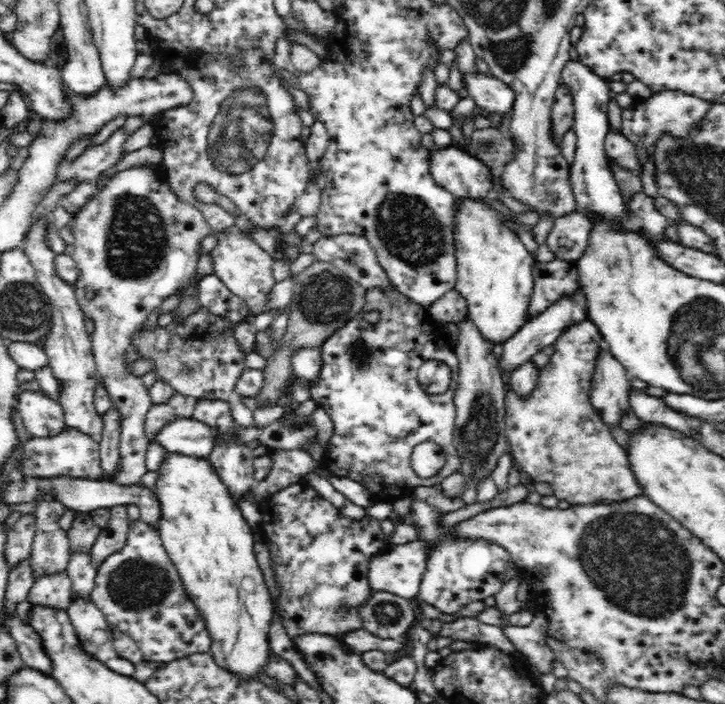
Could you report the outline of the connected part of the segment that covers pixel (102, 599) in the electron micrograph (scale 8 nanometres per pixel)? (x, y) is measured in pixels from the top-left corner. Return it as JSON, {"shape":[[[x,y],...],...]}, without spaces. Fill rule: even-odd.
{"shape":[[[142,518],[131,520],[126,542],[120,550],[97,564],[91,599],[104,611],[114,631],[125,633],[143,652],[143,662],[169,663],[194,654],[210,653],[215,646],[206,615],[188,594],[184,580],[166,551],[155,524]]]}

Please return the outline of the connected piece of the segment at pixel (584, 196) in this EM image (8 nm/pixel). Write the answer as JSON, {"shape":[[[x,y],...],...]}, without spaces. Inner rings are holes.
{"shape":[[[569,58],[561,69],[561,83],[567,86],[573,99],[574,124],[577,136],[576,154],[569,166],[569,185],[575,203],[586,210],[595,220],[607,222],[611,226],[621,226],[632,215],[626,199],[614,176],[613,165],[605,152],[605,138],[609,133],[608,106],[613,98],[608,81],[596,74],[580,59]]]}

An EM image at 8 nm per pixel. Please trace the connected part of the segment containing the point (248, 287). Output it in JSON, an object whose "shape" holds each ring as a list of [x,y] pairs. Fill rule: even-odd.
{"shape":[[[227,231],[222,232],[222,240],[218,240],[211,254],[214,260],[214,272],[236,296],[245,300],[251,314],[268,313],[273,306],[270,291],[276,282],[272,275],[272,264],[275,262],[272,255],[252,238]]]}

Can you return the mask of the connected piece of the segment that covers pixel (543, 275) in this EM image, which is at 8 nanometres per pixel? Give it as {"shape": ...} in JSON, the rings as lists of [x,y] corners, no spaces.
{"shape":[[[554,257],[548,262],[532,265],[533,288],[525,307],[524,318],[529,321],[550,306],[560,294],[566,294],[580,283],[580,269],[576,261]]]}

